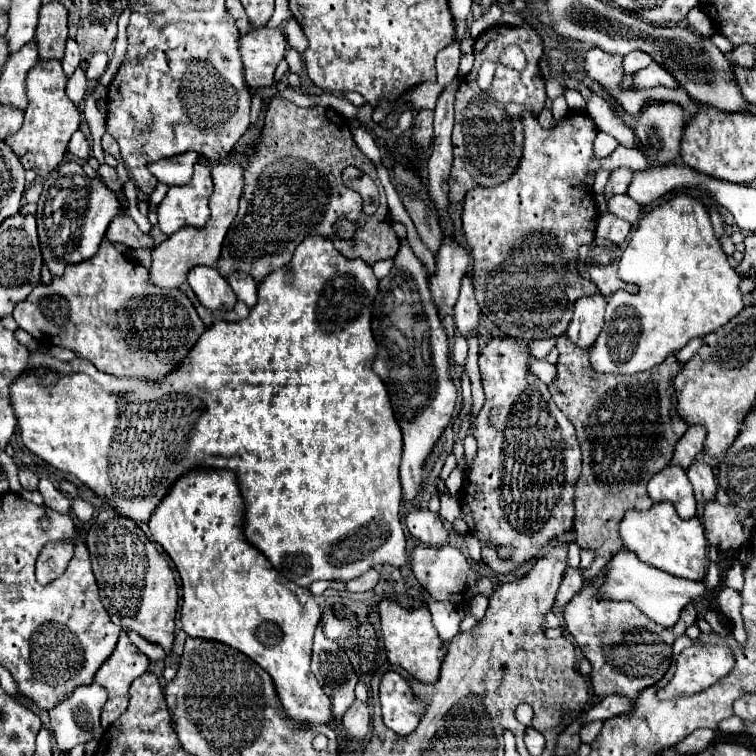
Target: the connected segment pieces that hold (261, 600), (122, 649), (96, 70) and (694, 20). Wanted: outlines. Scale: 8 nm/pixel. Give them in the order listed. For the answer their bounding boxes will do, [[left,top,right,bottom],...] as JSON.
[[150,471,342,741],[94,633,148,729],[86,51,108,83],[688,9,717,37]]

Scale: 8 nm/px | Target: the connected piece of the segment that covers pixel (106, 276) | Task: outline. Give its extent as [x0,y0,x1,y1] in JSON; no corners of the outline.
[12,241,204,377]

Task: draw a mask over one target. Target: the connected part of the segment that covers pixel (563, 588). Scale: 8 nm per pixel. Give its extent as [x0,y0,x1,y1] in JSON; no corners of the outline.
[554,567,584,611]

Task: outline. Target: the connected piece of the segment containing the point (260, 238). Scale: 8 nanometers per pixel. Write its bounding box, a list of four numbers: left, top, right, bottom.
[216,99,400,283]

